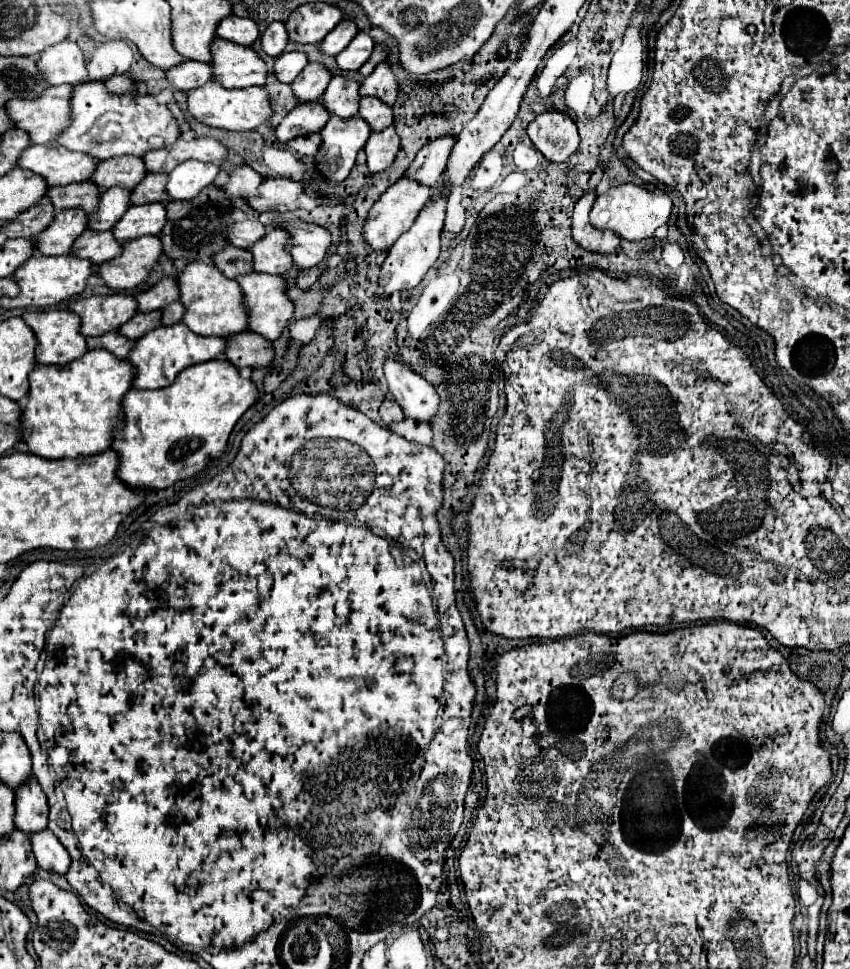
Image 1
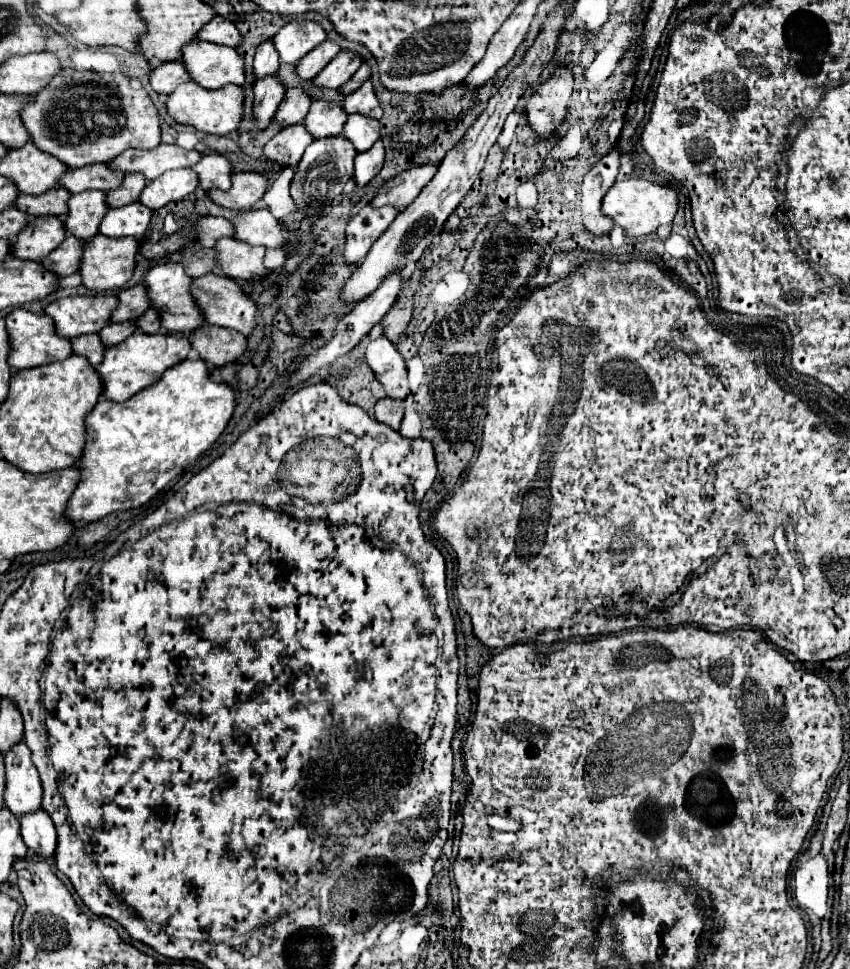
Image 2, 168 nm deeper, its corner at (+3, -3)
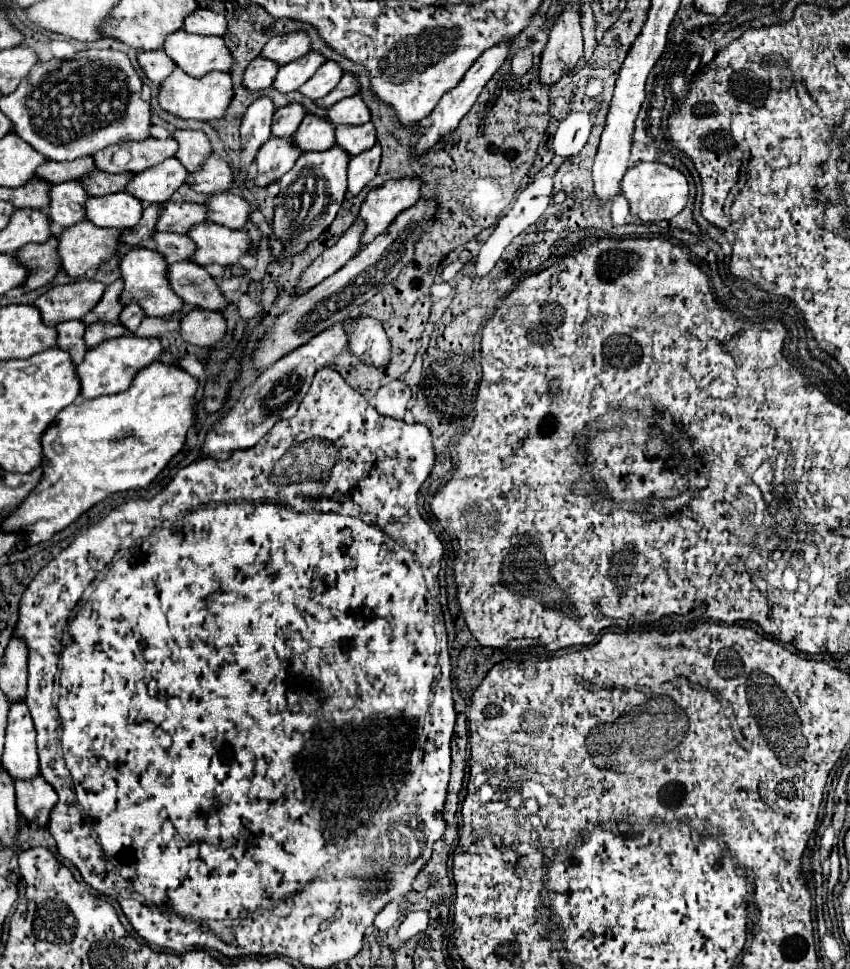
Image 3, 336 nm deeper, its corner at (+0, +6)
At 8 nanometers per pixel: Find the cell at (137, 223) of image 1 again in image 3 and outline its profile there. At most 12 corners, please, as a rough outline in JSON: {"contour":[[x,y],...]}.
{"contour":[[127,192],[87,200],[97,226],[129,230],[143,204]]}

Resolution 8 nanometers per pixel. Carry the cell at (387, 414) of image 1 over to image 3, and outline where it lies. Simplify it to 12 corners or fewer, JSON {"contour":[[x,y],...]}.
{"contour":[[403,380],[379,388],[373,404],[379,414],[403,418],[411,390]]}

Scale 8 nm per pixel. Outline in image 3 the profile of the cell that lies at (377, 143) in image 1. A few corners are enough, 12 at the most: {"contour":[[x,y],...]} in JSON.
{"contour":[[381,146],[353,156],[349,192],[359,194],[379,168]]}

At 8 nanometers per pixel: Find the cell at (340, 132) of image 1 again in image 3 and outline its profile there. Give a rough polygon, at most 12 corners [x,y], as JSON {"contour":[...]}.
{"contour":[[341,146],[303,152],[279,180],[273,236],[301,252],[347,192]]}

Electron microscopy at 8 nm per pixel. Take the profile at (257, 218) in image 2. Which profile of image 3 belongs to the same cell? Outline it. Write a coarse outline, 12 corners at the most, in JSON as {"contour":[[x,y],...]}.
{"contour":[[231,192],[207,200],[211,222],[241,230],[251,204]]}

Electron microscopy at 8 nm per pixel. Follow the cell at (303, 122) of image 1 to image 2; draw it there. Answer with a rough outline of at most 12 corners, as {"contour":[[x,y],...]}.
{"contour":[[304,125],[280,129],[262,157],[272,165],[300,161],[312,135]]}

